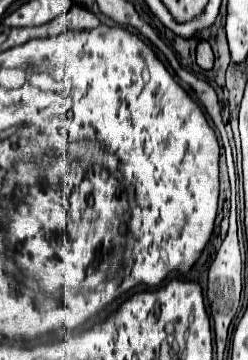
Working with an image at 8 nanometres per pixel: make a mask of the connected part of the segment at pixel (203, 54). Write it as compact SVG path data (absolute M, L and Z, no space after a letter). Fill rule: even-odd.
M199 40L199 44L197 44L197 64L203 70L211 70L213 68L213 50L211 50L207 40Z

